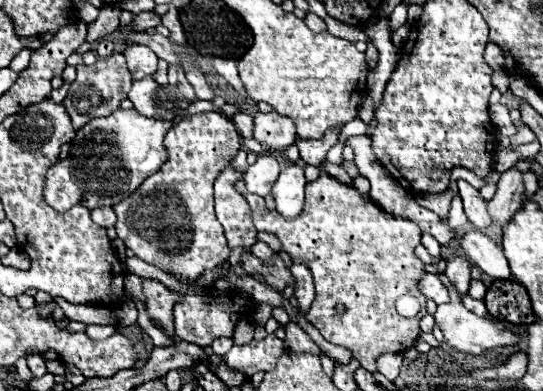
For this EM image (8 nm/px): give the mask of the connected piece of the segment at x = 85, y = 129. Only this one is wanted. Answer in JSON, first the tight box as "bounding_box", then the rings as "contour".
{"bounding_box":[45,109,173,213],"contour":[[[117,109],[109,117],[101,117],[83,125],[71,141],[69,157],[57,161],[45,175],[45,201],[57,211],[65,213],[73,205],[85,205],[97,209],[103,205],[115,205],[131,195],[153,171],[157,171],[167,153],[163,149],[163,137],[173,123],[147,119],[135,109]]]}

